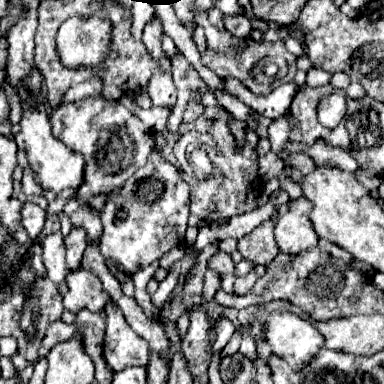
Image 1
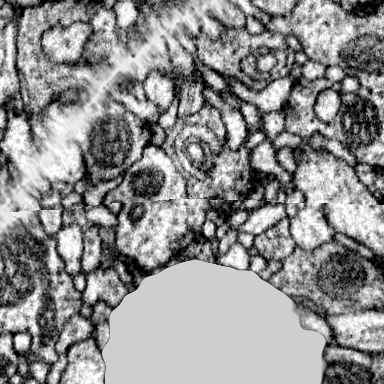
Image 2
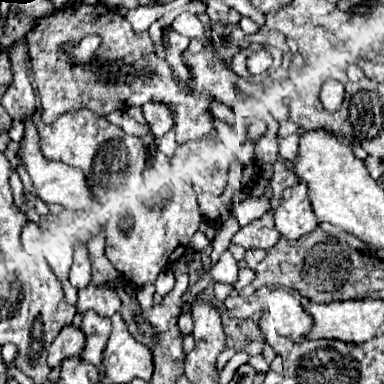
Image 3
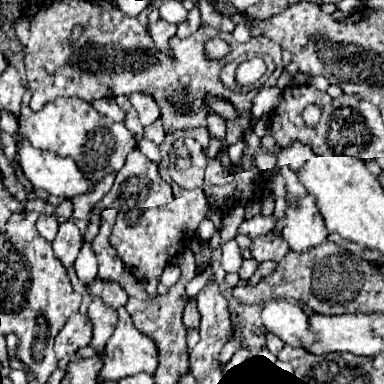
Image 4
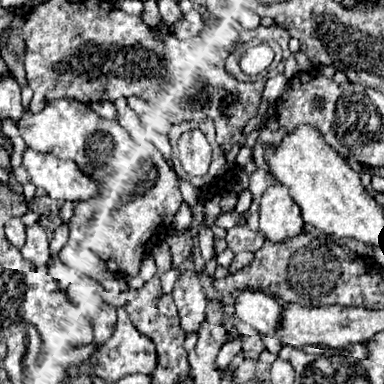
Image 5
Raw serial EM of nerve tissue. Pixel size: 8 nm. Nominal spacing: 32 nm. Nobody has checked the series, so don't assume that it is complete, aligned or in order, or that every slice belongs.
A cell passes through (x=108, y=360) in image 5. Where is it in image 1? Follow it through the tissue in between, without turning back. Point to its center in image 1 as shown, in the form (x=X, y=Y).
(x=123, y=348)

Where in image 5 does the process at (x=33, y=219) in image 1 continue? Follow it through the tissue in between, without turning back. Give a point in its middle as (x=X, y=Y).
(x=15, y=229)

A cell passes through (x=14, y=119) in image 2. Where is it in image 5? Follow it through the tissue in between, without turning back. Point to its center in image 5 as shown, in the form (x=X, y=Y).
(x=62, y=180)

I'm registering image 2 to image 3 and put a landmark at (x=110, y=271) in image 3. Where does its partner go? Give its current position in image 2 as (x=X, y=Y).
(x=119, y=258)

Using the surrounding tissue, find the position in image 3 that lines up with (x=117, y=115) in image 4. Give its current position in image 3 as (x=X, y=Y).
(x=128, y=128)

